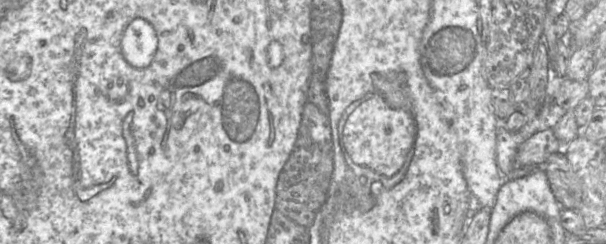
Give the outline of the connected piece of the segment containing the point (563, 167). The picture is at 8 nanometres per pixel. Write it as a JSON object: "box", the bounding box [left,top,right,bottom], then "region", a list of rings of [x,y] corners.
{"box":[538,153,583,210],"region":[[[564,153],[550,155],[538,168],[545,172],[551,191],[561,207],[577,210],[583,200],[582,183]]]}

